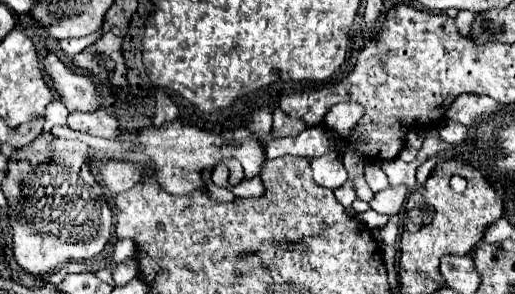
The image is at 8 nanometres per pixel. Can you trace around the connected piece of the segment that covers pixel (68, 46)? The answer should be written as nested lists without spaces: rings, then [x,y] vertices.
[[[96,31],[96,33],[92,33],[92,35],[88,35],[88,37],[80,37],[80,39],[64,39],[64,41],[60,41],[60,49],[66,53],[66,55],[76,55],[76,53],[80,53],[82,49],[86,49],[88,45],[92,45],[92,41],[96,41],[100,37],[100,31]]]

